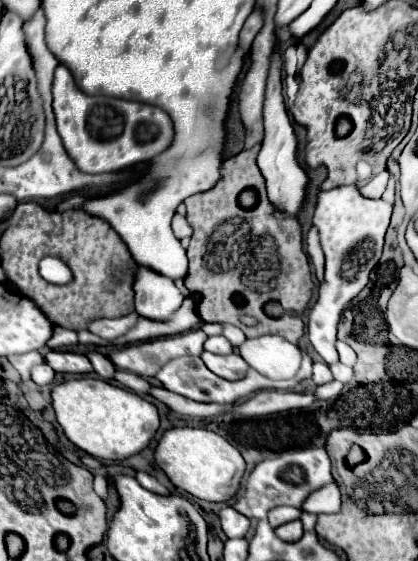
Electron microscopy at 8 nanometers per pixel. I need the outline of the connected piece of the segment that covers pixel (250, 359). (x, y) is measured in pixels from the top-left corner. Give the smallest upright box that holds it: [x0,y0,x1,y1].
[237,336,301,380]

